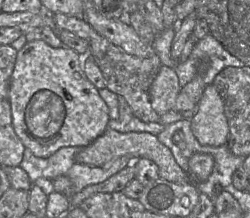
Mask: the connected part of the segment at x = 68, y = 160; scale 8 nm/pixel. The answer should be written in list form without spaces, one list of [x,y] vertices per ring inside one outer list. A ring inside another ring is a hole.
[[[62,147],[49,157],[41,158],[35,156],[30,149],[25,148],[20,167],[24,169],[31,182],[39,178],[53,180],[59,176],[66,175],[76,161],[77,153],[84,147]]]

